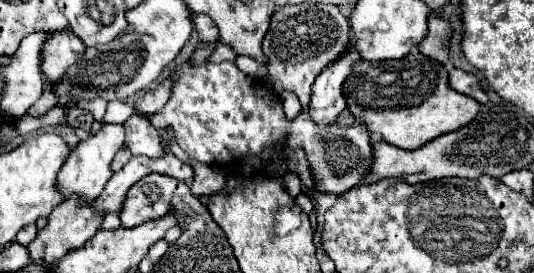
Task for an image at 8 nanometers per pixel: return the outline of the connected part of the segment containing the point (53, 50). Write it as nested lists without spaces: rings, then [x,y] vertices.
[[[71,29],[53,31],[47,35],[43,49],[41,49],[41,71],[49,83],[55,83],[77,57],[85,51],[81,39],[73,35]]]

